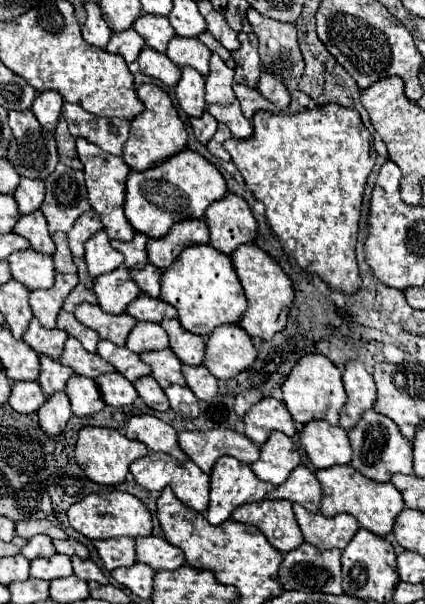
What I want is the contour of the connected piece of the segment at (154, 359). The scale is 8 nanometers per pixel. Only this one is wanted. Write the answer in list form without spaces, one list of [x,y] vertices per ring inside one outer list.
[[[170,347],[162,351],[144,351],[142,361],[152,367],[152,377],[166,389],[168,385],[186,385],[184,375],[182,375],[182,363],[180,359],[170,351]]]

